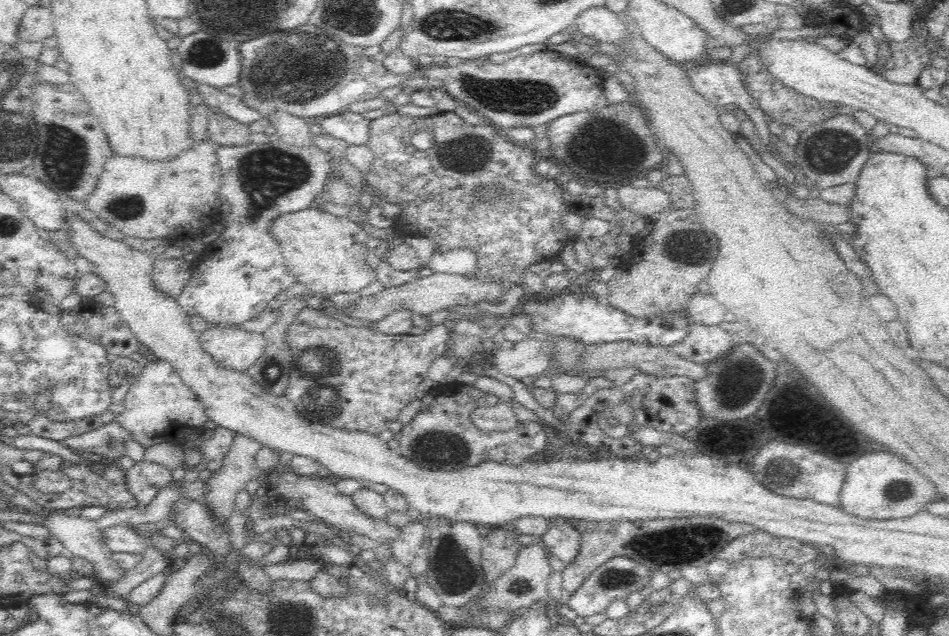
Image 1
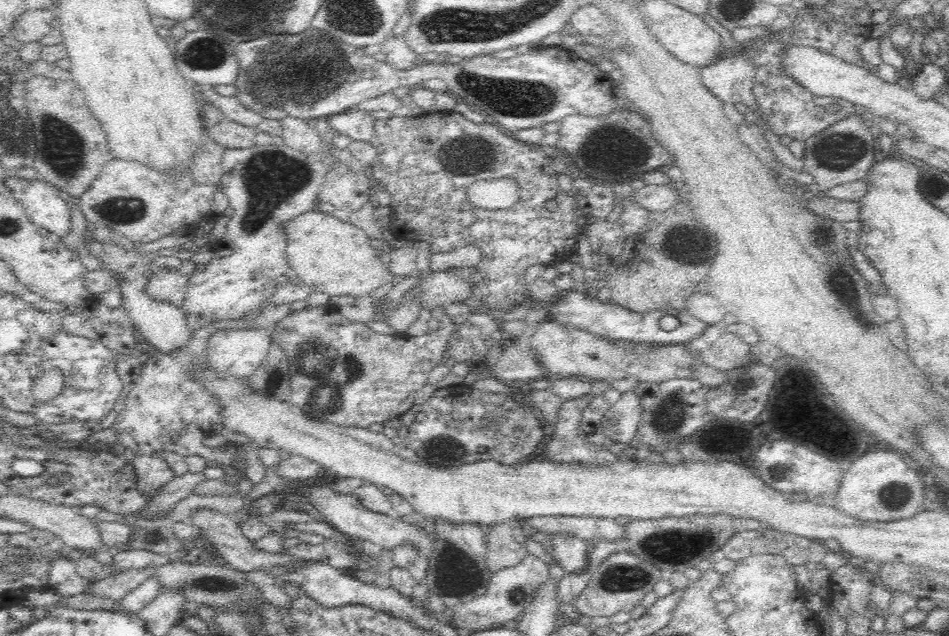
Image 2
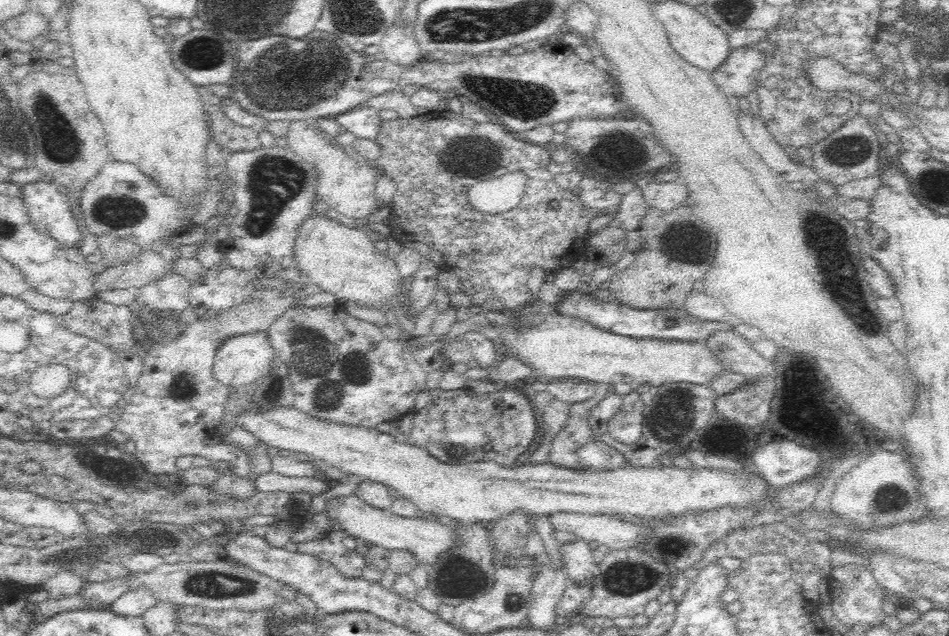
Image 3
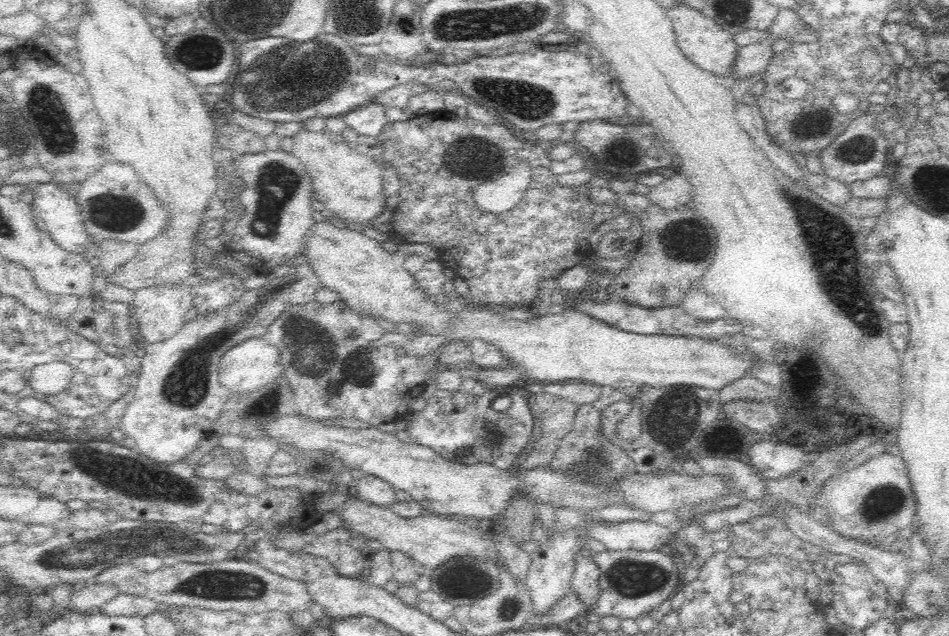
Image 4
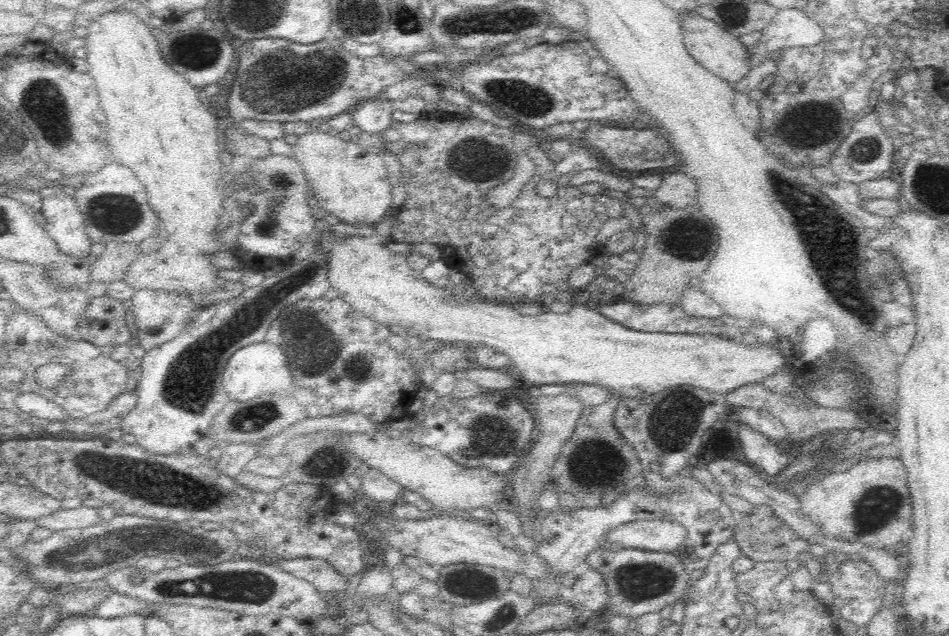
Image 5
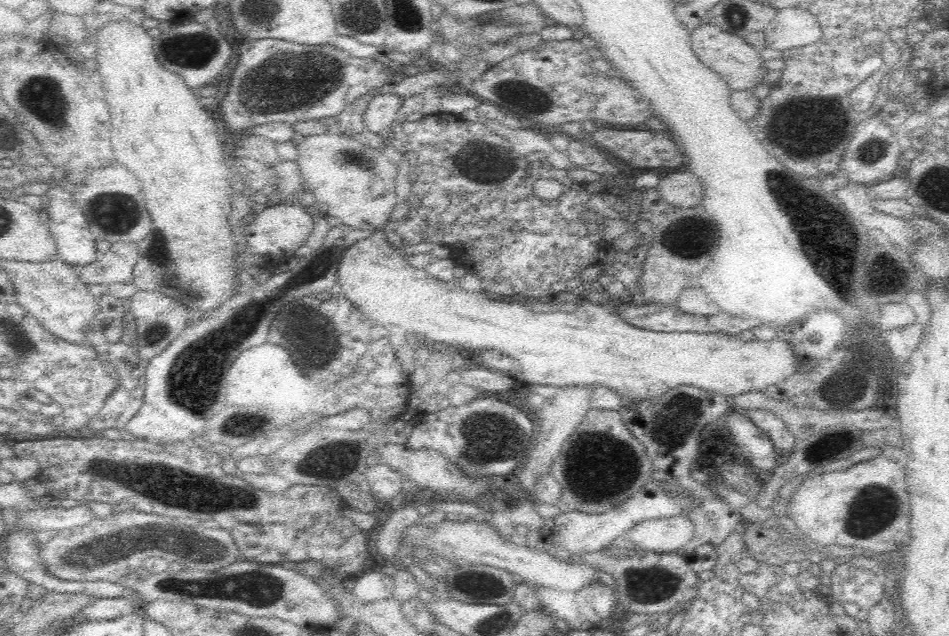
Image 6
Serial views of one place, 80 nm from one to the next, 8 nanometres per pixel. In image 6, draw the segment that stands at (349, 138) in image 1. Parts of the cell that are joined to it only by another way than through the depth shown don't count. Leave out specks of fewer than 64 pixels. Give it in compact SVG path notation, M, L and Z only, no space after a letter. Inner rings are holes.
M377 93L364 115L364 124L370 132L379 133L399 120L399 110L405 100L394 93Z

